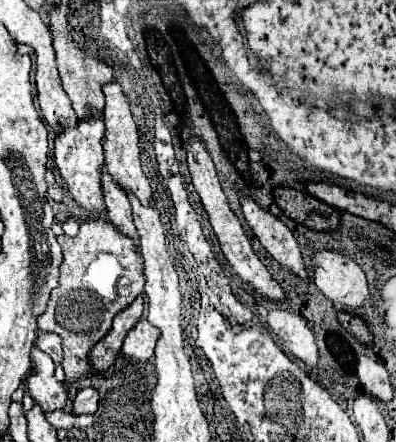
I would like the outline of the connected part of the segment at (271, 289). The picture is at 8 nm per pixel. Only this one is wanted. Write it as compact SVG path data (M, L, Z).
M191 138L185 148L187 148L187 164L189 164L191 178L193 178L193 186L195 186L197 194L199 194L203 206L205 206L205 212L209 214L209 222L211 222L217 238L219 238L219 244L221 244L221 250L223 250L225 258L229 260L229 264L233 266L233 270L235 270L245 282L249 282L249 284L255 286L255 290L257 290L259 294L267 296L269 300L283 300L285 294L283 294L281 286L279 286L275 280L271 280L267 268L263 266L263 262L261 262L261 260L257 258L257 254L253 252L251 242L249 242L249 238L245 236L245 232L243 232L243 228L241 228L241 222L237 220L237 216L235 216L233 210L229 208L227 198L225 198L225 194L223 194L223 190L221 190L221 186L219 186L219 178L217 178L213 160L211 160L205 144L203 144L199 138Z

